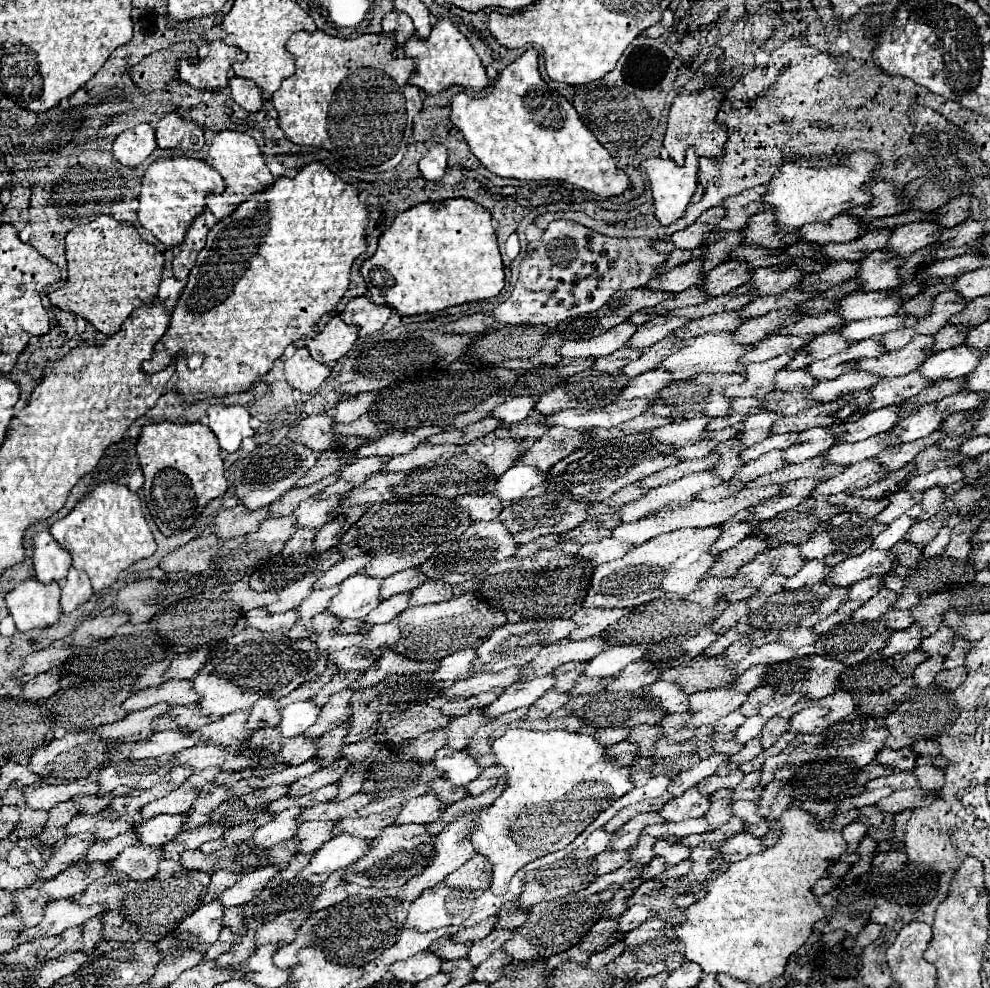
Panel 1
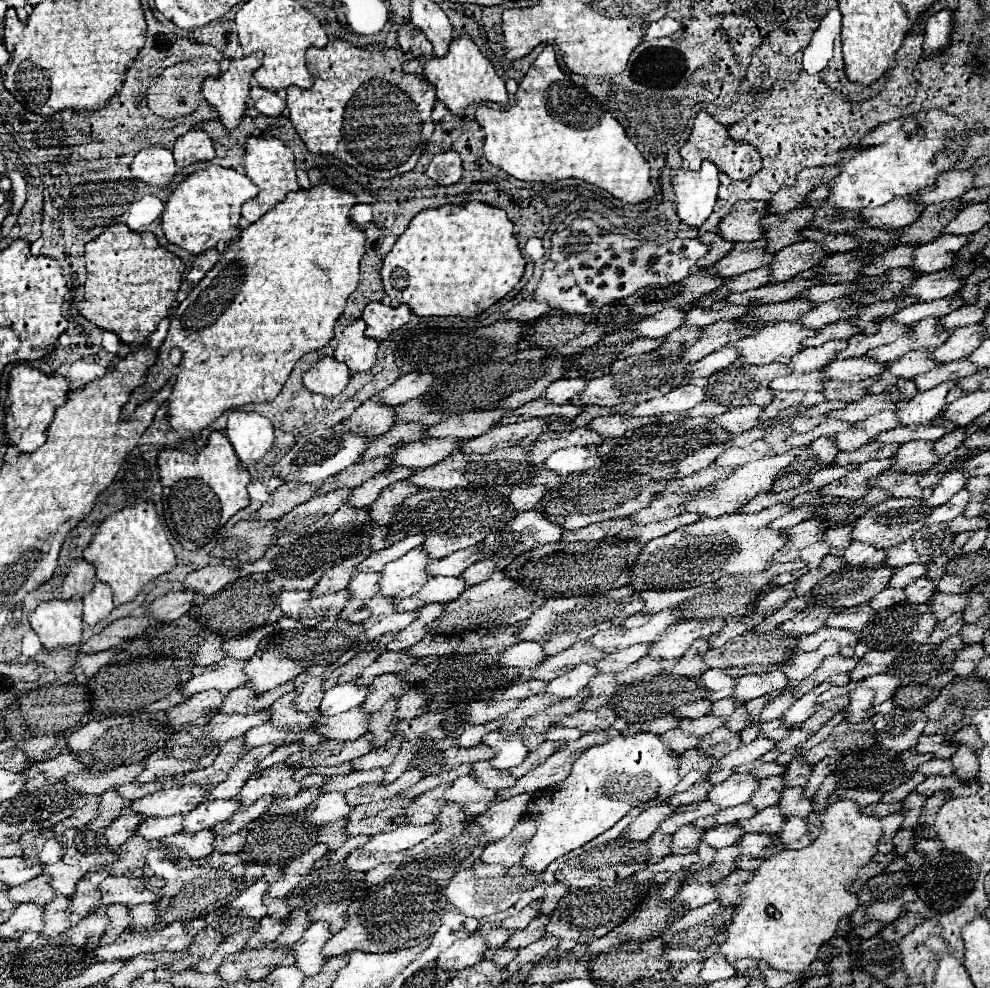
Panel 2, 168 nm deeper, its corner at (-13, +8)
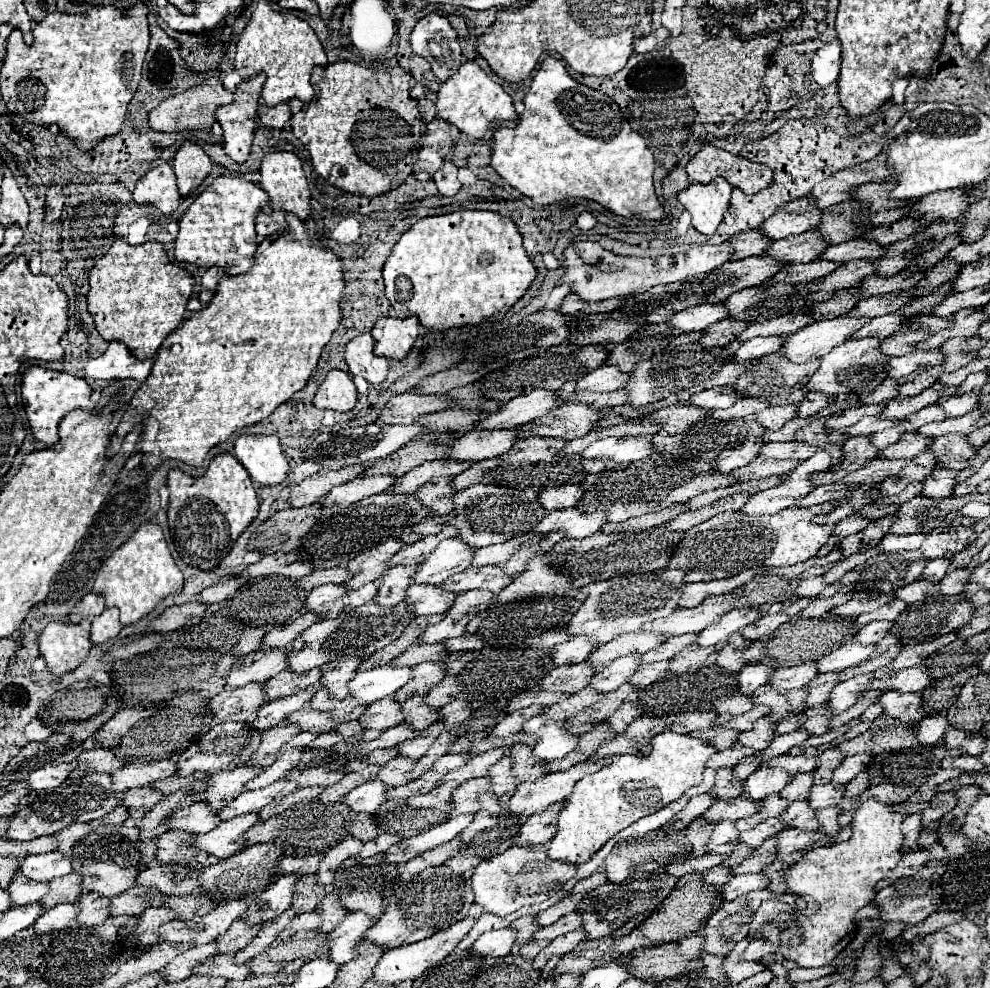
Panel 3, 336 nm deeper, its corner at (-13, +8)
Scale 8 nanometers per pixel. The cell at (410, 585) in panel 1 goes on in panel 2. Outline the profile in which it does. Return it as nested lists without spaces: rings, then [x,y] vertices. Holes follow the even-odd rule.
[[[468,547],[464,551],[452,553],[444,559],[434,559],[428,563],[426,573],[428,575],[460,575],[468,565],[482,559],[482,553],[478,547]]]

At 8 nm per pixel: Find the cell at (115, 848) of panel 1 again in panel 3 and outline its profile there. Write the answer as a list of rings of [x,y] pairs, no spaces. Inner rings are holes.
[[[194,803],[194,805],[190,805],[190,807],[178,809],[178,811],[174,813],[174,817],[172,817],[170,827],[198,835],[198,833],[212,831],[218,823],[220,823],[218,811],[212,811],[212,809],[206,807],[204,803]]]

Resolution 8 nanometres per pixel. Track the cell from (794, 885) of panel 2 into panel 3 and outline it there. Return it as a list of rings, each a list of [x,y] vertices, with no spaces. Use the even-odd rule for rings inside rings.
[[[878,799],[862,801],[852,819],[854,833],[848,841],[812,849],[788,869],[786,883],[790,887],[790,893],[806,897],[808,907],[800,911],[796,909],[796,905],[788,905],[780,899],[762,901],[750,925],[750,937],[754,937],[756,933],[762,933],[762,937],[750,941],[744,957],[758,961],[768,953],[782,953],[786,959],[794,961],[800,967],[822,967],[832,963],[856,935],[856,911],[874,901],[874,895],[878,893],[876,883],[898,865],[904,845],[904,833],[900,829],[904,819],[904,813],[894,811],[890,805]]]

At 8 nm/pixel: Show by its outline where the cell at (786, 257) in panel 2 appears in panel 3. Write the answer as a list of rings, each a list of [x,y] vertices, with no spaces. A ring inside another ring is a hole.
[[[854,239],[854,241],[846,241],[840,245],[830,245],[822,259],[828,261],[836,261],[836,263],[846,263],[852,259],[880,259],[884,257],[886,247],[882,247],[876,241],[870,239]]]

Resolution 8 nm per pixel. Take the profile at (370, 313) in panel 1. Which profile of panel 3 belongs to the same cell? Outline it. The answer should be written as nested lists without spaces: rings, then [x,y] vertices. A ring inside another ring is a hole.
[[[386,317],[380,319],[374,329],[372,329],[372,337],[376,339],[374,345],[374,353],[388,357],[388,359],[406,359],[416,337],[418,337],[418,317],[408,317],[408,319],[394,319],[394,317]]]

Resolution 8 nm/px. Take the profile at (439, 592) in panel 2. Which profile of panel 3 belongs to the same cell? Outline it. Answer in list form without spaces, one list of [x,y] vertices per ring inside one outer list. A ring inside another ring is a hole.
[[[486,565],[486,567],[470,567],[462,573],[456,573],[448,581],[444,581],[444,585],[448,587],[448,591],[456,593],[464,593],[470,589],[486,589],[498,593],[506,585],[510,585],[514,577],[516,575],[506,575],[498,565]]]

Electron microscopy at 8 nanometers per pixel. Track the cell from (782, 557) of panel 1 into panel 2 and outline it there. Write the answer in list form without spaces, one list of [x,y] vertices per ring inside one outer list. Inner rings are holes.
[[[838,525],[838,527],[828,527],[822,535],[820,541],[830,545],[830,555],[842,555],[844,549],[852,543],[850,537],[850,525]]]

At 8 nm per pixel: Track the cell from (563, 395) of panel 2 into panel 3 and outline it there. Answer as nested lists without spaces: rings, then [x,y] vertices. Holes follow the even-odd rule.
[[[604,365],[596,371],[590,371],[586,377],[576,381],[578,391],[618,391],[626,385],[630,375],[620,371],[616,365]]]

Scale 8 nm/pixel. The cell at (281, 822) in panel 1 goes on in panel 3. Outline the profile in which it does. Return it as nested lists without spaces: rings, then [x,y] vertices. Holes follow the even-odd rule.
[[[368,781],[350,791],[342,803],[348,803],[348,807],[356,813],[376,813],[376,809],[386,801],[388,789],[390,785],[384,781]]]

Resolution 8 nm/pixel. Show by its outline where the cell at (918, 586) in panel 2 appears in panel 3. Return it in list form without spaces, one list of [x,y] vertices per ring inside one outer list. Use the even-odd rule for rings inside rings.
[[[970,567],[952,569],[952,571],[948,571],[948,575],[936,587],[942,591],[942,595],[958,595],[958,593],[964,593],[966,591],[966,585],[968,585],[970,573],[972,573]]]

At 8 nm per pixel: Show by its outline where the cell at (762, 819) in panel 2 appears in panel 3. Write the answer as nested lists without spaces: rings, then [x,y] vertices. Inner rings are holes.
[[[794,801],[794,803],[790,803],[790,807],[782,813],[782,819],[790,827],[810,829],[810,831],[818,831],[820,829],[816,811],[808,805],[808,801]]]

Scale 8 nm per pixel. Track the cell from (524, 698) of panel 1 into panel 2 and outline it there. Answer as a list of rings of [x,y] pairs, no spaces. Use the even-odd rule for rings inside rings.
[[[586,663],[576,665],[568,673],[560,675],[556,679],[550,679],[546,683],[546,687],[544,687],[544,693],[554,695],[554,697],[574,697],[588,685],[588,681],[594,675],[596,675],[594,665],[586,665]]]

